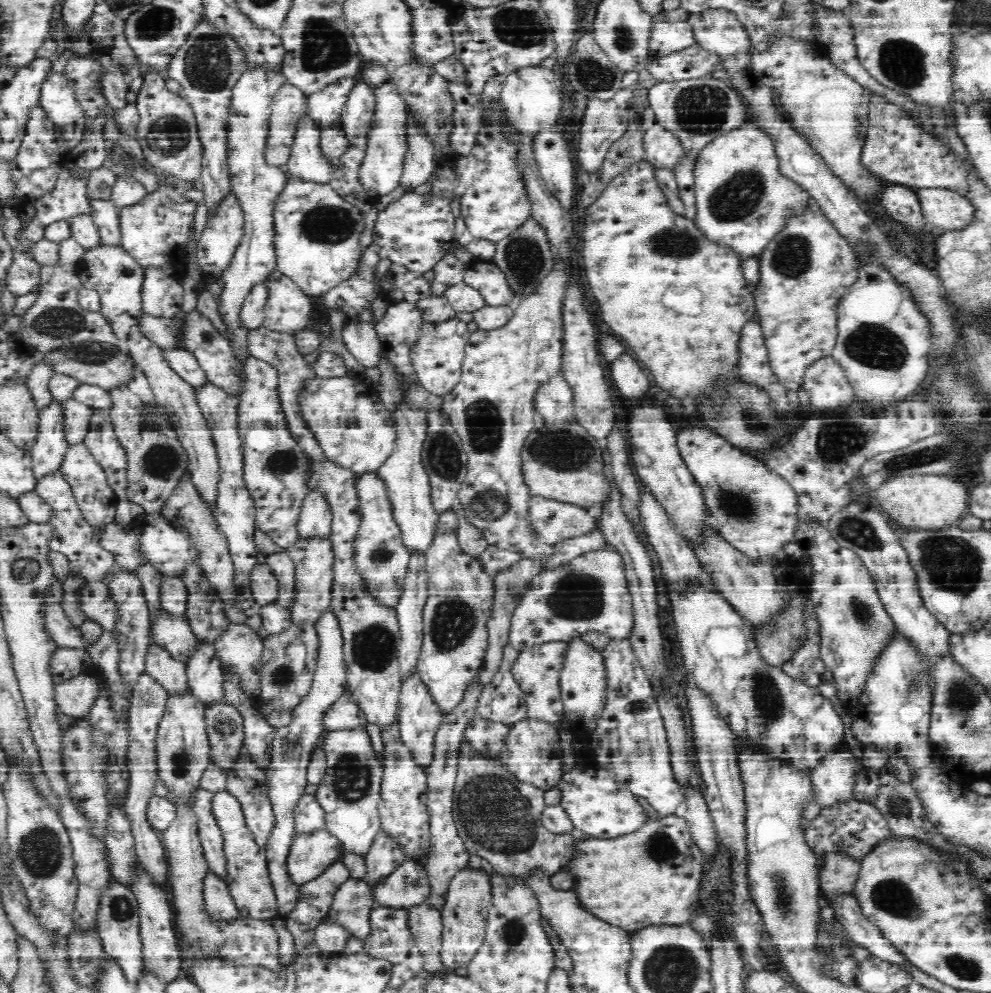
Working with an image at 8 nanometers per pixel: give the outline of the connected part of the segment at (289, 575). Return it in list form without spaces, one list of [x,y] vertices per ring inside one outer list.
[[[286,553],[268,555],[266,564],[270,566],[279,583],[277,603],[283,608],[290,608],[296,603],[296,562]]]

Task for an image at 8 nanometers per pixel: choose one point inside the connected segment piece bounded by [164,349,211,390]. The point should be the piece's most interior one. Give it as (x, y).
(185, 363)

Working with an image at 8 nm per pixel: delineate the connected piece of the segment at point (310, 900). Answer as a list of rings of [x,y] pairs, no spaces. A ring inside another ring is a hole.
[[[336,861],[318,878],[301,884],[300,904],[282,917],[294,938],[293,956],[313,940],[318,923],[329,914],[336,890],[350,878],[350,869],[342,861]]]

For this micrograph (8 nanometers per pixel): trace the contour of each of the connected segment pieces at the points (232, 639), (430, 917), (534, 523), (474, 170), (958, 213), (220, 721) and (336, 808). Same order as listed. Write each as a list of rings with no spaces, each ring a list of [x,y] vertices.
[[[247,624],[233,625],[216,638],[214,647],[222,668],[228,665],[238,671],[246,695],[259,701],[263,639]]]
[[[425,902],[408,908],[408,911],[410,911],[408,914],[410,930],[425,960],[423,968],[431,973],[446,972],[455,973],[459,977],[467,976],[467,966],[453,969],[446,966],[440,958],[440,950],[442,950],[441,911],[430,908]]]
[[[530,495],[528,510],[531,530],[545,545],[558,545],[599,530],[596,518],[577,504]]]
[[[483,126],[475,150],[454,160],[454,166],[458,171],[455,194],[460,199],[461,217],[464,219],[467,229],[475,238],[484,238],[496,243],[507,237],[517,226],[520,226],[532,215],[532,203],[528,201],[516,159],[517,150],[515,146],[504,140],[504,137],[500,134],[500,129]]]
[[[914,189],[928,222],[942,230],[959,229],[973,217],[974,209],[968,199],[948,189]]]
[[[220,702],[212,708],[206,708],[205,721],[210,739],[211,762],[224,767],[226,773],[229,774],[228,770],[231,769],[240,749],[243,747],[245,738],[242,713],[240,713],[240,709],[231,704]]]
[[[365,727],[327,731],[322,744],[326,751],[327,776],[318,785],[316,799],[326,811],[325,827],[340,839],[348,854],[366,857],[381,832],[378,805],[381,801],[383,768]]]

